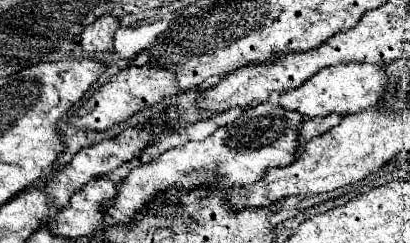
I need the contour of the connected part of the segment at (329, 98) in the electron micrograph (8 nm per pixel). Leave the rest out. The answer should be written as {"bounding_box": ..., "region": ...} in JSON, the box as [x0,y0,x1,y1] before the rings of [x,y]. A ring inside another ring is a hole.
{"bounding_box":[278,62,386,118],"region":[[[350,62],[350,64],[338,64],[338,66],[330,66],[330,68],[316,72],[300,88],[282,94],[278,104],[286,110],[294,110],[308,118],[328,116],[332,112],[336,112],[340,116],[348,116],[348,114],[358,114],[360,110],[374,106],[378,102],[378,98],[384,94],[384,90],[386,90],[384,66]]]}

